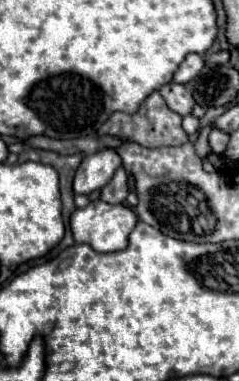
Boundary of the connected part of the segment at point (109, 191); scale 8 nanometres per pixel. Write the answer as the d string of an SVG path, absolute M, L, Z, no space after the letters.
M119 168L113 176L113 180L101 190L101 200L109 204L123 204L129 194L129 184L127 184L127 172L125 168Z

